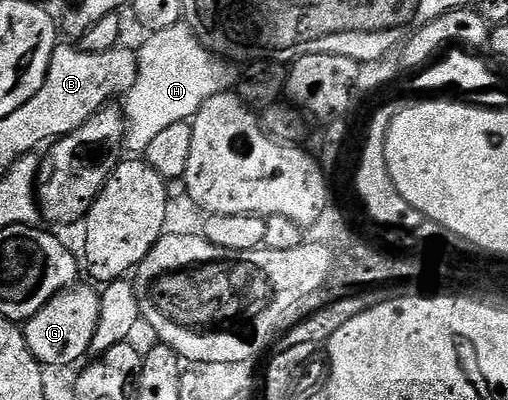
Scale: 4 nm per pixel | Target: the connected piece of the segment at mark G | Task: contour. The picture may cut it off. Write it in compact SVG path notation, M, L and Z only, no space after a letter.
M77 284L62 290L38 312L26 319L24 333L32 356L43 366L70 366L90 354L92 336L96 336L96 324L100 324L101 293L93 285Z

